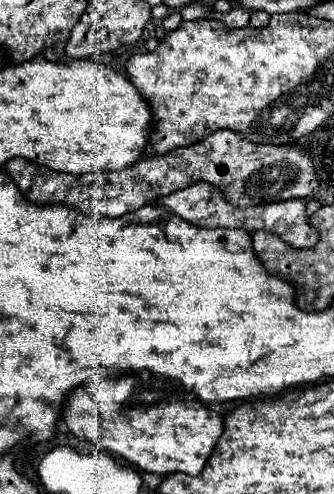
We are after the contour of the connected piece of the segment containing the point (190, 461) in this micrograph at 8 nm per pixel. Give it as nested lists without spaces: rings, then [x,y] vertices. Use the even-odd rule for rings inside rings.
[[[142,371],[74,389],[68,395],[64,409],[68,429],[76,437],[88,439],[98,451],[120,455],[148,473],[186,473],[196,477],[204,469],[218,437],[224,431],[224,415],[200,405],[200,401],[192,401],[192,397],[182,401],[178,393],[164,397],[164,401],[152,407],[126,407],[126,399],[132,395],[138,377],[144,381],[150,373]]]

